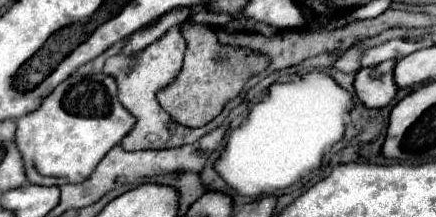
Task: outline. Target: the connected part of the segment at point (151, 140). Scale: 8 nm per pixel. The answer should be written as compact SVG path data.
M183 22L175 24L173 28L169 28L157 42L149 44L147 48L127 56L127 54L119 54L119 56L113 56L105 62L103 72L109 76L115 78L117 84L119 84L119 100L121 104L137 118L137 124L135 128L129 132L129 136L123 138L121 146L125 150L147 150L147 148L177 148L177 146L183 146L183 144L193 144L197 142L201 136L205 136L207 132L215 130L223 118L241 102L241 96L237 96L235 100L231 100L225 110L221 112L221 116L217 116L211 124L203 126L203 128L187 128L183 124L177 124L163 108L161 104L157 102L157 92L161 88L165 88L167 84L171 84L171 80L175 80L175 76L179 74L181 70L181 62L183 62L183 54L185 54L185 38L181 34L181 28L183 28Z

